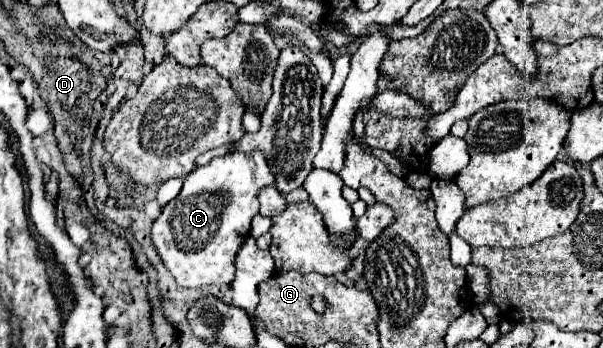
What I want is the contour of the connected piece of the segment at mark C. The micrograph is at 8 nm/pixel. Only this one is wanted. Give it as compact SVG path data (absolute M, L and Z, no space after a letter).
M260 151L216 157L184 179L182 191L162 209L150 231L152 245L178 285L228 285L234 279L236 251L248 239L250 221L258 213L258 189L272 183L274 177Z

